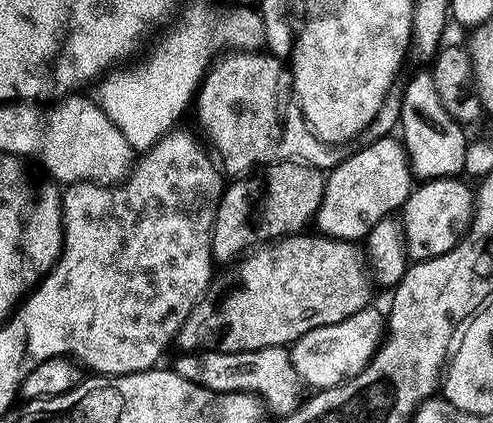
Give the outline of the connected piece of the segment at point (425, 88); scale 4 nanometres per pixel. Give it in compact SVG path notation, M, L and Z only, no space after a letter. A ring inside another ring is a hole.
M431 70L417 71L420 72L405 85L404 96L400 99L398 135L417 180L451 179L463 172L470 139L464 136L465 128L454 117L450 117L450 113L446 113L446 105L442 105L442 97L438 97Z

